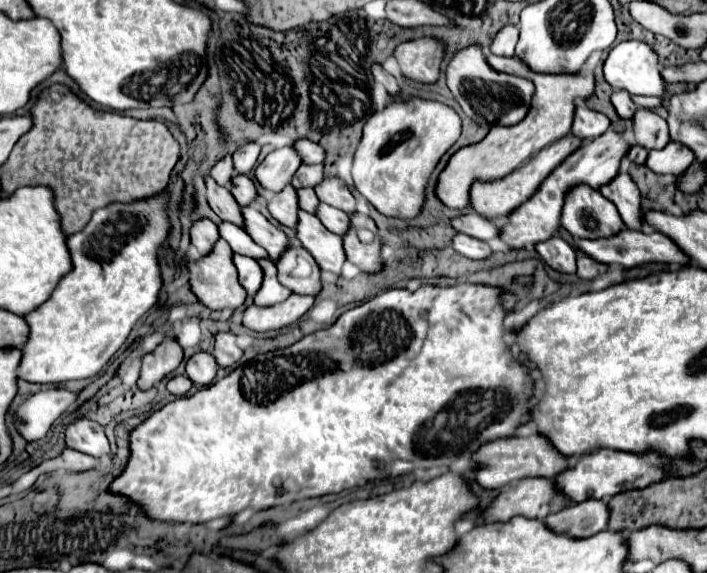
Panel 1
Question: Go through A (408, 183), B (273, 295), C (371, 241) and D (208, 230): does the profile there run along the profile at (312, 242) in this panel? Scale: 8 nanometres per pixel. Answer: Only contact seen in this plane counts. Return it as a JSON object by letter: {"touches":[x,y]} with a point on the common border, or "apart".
{"A":"apart","B":"apart","C":{"touches":[344,249]},"D":"apart"}

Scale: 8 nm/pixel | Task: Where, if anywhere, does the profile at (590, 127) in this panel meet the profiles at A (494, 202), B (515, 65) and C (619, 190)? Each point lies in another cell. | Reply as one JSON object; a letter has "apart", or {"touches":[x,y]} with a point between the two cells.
{"A":{"touches":[577,136]},"B":"apart","C":"apart"}

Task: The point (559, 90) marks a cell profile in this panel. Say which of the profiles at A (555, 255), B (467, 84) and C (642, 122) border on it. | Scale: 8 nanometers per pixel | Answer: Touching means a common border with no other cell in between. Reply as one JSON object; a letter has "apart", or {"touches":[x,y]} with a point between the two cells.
{"A":"apart","B":{"touches":[527,110]},"C":"apart"}

